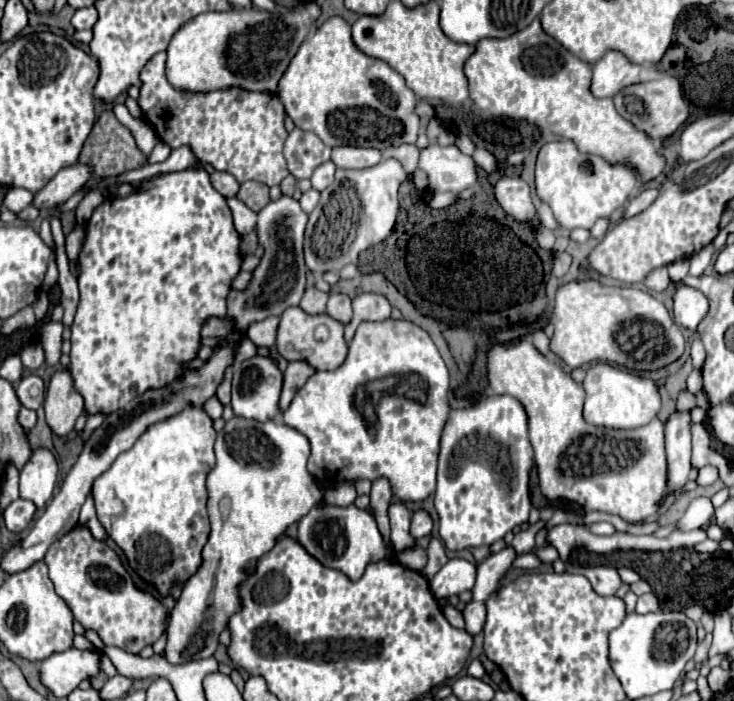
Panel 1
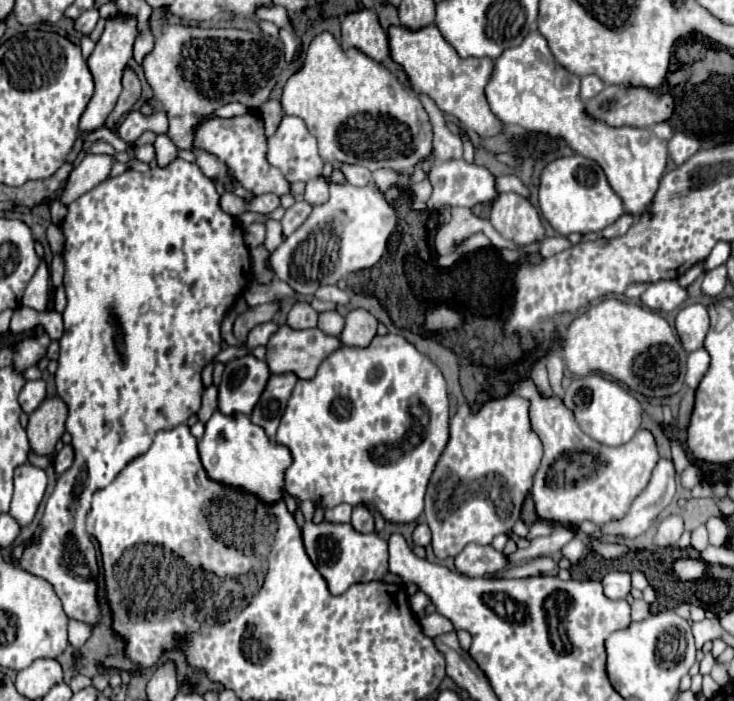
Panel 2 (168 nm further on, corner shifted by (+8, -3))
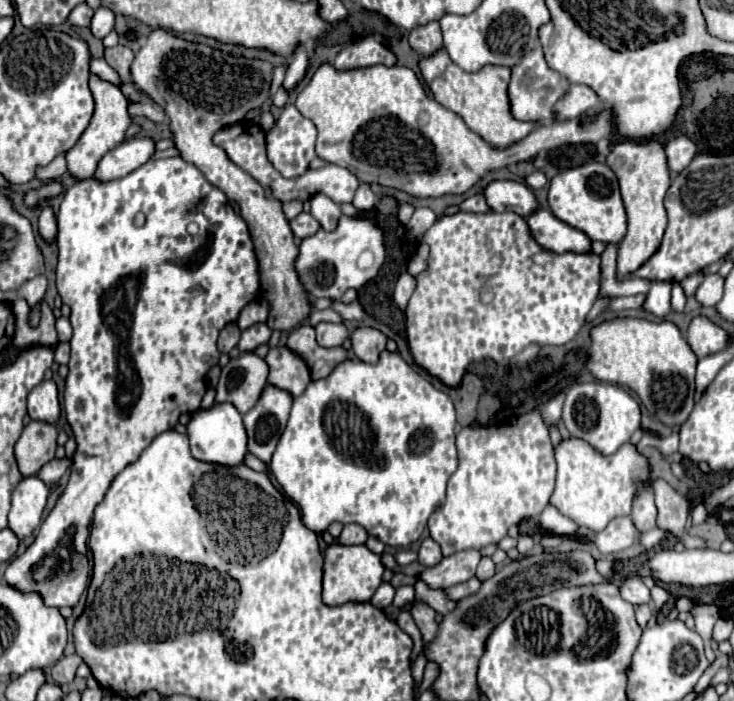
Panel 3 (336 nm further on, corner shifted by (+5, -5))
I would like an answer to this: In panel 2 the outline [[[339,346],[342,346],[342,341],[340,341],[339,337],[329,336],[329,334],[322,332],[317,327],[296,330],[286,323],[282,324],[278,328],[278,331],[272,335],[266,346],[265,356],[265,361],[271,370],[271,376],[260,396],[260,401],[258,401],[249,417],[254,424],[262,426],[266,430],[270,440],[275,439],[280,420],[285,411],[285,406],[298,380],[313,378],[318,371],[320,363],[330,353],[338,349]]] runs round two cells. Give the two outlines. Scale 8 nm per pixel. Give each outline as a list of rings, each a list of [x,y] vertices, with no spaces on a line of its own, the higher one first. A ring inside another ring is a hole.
[[[282,324],[278,331],[272,335],[270,341],[266,346],[265,361],[267,362],[271,373],[274,374],[285,374],[285,372],[292,372],[296,374],[299,379],[311,379],[316,375],[320,363],[323,362],[342,346],[337,336],[329,336],[320,330],[320,328],[307,328],[296,330],[293,329],[289,324]]]
[[[292,372],[271,373],[270,379],[260,396],[260,401],[250,414],[250,420],[257,426],[262,426],[268,433],[270,440],[275,439],[285,406],[298,380],[296,374]]]

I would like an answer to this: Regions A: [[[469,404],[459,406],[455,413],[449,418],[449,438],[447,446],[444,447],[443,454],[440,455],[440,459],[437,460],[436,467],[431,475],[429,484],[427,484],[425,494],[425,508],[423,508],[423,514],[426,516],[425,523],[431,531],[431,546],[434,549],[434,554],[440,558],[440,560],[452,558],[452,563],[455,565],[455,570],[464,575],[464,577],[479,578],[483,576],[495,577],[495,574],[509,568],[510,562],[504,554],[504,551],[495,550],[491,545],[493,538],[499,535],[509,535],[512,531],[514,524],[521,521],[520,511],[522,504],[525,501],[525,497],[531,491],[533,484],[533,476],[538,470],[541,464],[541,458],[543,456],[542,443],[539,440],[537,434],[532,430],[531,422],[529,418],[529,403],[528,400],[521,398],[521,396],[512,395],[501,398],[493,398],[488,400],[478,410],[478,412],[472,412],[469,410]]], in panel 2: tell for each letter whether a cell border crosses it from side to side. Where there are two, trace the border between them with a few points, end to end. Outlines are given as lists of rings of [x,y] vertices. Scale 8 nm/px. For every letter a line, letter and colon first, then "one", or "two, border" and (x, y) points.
A: two, border (490, 545), (470, 542), (452, 558)

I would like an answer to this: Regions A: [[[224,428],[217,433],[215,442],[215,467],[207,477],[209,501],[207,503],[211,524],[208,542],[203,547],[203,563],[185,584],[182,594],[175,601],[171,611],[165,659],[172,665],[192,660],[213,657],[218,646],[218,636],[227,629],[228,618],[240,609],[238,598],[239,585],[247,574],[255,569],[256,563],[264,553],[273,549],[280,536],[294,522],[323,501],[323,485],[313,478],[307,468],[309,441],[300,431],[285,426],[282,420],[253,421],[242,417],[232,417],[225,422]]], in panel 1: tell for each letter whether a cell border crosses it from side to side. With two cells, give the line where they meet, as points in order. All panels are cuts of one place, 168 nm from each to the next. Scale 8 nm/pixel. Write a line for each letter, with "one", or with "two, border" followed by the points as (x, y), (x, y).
A: one

